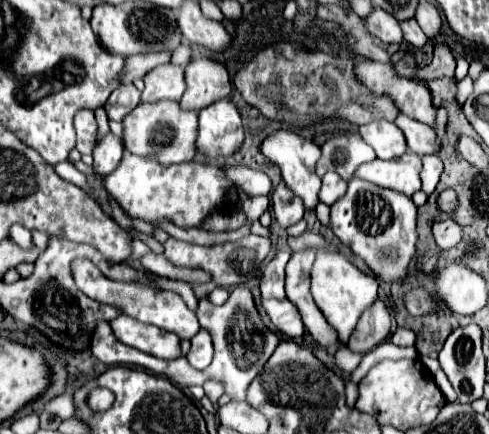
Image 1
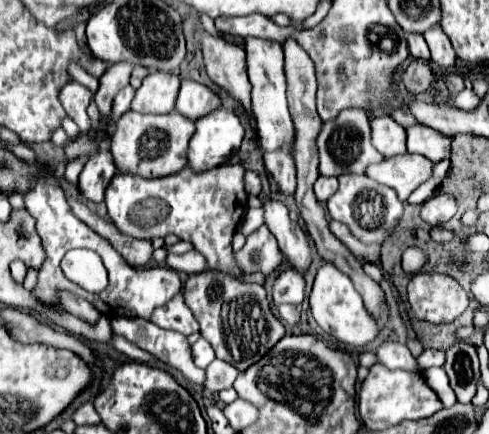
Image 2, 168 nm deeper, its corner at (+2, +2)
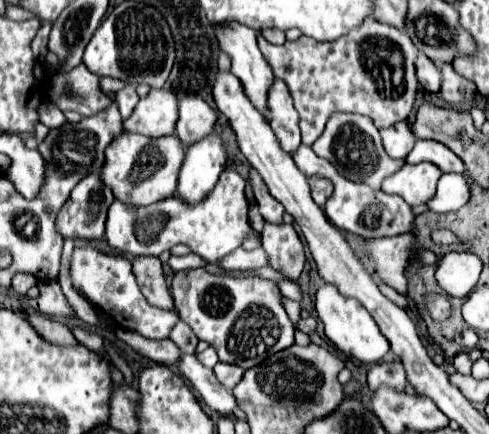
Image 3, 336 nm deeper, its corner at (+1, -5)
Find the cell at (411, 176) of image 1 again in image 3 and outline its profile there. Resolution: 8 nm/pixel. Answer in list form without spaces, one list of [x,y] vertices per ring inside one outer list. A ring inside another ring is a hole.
[[[421,162],[415,166],[403,164],[399,172],[383,180],[381,190],[387,194],[401,196],[411,206],[425,204],[435,194],[435,186],[441,174],[443,172],[431,162]]]

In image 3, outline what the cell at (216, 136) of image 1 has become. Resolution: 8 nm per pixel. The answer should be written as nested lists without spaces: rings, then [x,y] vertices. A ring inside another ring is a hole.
[[[211,132],[209,136],[187,148],[177,184],[179,196],[183,196],[187,204],[201,202],[213,190],[225,166],[227,166],[225,142],[221,140],[219,134]]]

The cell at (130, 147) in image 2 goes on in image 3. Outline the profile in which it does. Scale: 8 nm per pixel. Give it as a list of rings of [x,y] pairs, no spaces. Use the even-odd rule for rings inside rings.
[[[123,130],[105,150],[103,182],[113,190],[115,198],[131,206],[147,206],[167,196],[173,196],[177,190],[177,176],[183,164],[185,148],[177,134],[163,138],[139,136],[135,132]]]

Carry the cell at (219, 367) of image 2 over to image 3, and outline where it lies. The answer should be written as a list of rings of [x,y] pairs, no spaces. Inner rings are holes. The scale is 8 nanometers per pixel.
[[[219,362],[213,372],[215,372],[217,380],[219,380],[227,390],[233,390],[233,388],[241,382],[241,378],[243,378],[243,370],[241,370],[241,368],[231,366],[231,364],[223,364],[223,362]]]

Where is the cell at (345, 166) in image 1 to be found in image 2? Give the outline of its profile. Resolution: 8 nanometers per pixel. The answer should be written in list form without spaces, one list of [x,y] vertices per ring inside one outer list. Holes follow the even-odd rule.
[[[344,109],[338,117],[324,121],[316,137],[320,153],[320,173],[322,175],[342,175],[342,173],[366,173],[366,167],[372,163],[384,161],[384,157],[374,149],[370,141],[370,117],[360,109]]]

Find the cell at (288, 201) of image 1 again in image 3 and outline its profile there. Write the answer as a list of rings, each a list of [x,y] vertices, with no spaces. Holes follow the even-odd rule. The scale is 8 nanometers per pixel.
[[[275,78],[275,84],[269,92],[269,110],[271,110],[271,128],[287,156],[293,156],[301,146],[299,116],[295,112],[291,94],[283,80]]]

